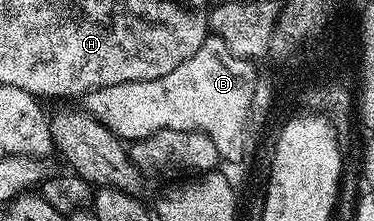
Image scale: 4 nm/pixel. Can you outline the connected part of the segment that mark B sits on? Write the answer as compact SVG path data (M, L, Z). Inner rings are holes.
M208 37L172 73L152 81L108 85L84 96L84 109L123 141L143 139L164 129L203 131L216 145L219 160L228 163L242 151L242 125L246 107L252 107L251 86L258 81L253 62L233 55L217 37Z

